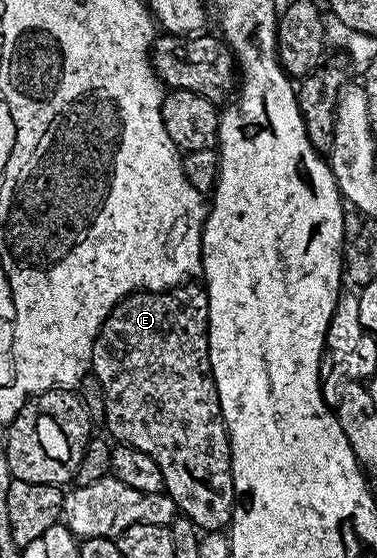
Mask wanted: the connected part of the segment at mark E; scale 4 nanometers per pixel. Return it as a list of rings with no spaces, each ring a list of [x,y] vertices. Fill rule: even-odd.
[[[187,283],[161,291],[139,291],[122,298],[96,335],[90,369],[104,391],[105,432],[115,442],[152,455],[156,467],[160,467],[160,475],[164,475],[164,491],[174,500],[181,516],[202,531],[225,530],[234,514],[236,498],[230,432],[226,429],[210,362],[205,288],[198,283]]]

